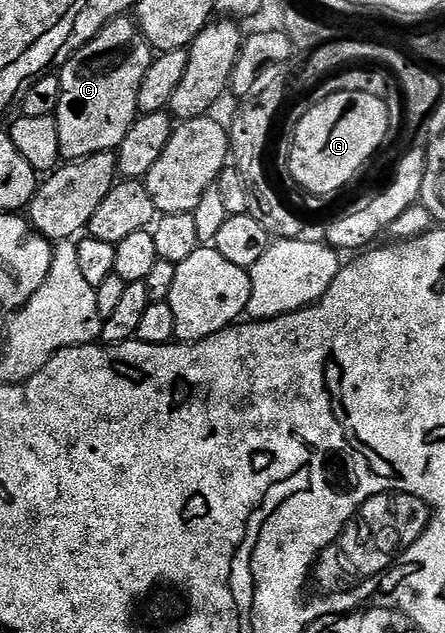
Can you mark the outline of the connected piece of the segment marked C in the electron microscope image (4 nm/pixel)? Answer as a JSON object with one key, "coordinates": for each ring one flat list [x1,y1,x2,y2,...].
{"coordinates":[[131,16,107,21,65,65,59,66,62,99,54,114,58,123,60,155,65,162,78,161,95,153,119,150,126,131,138,116,138,87,150,71,154,50]]}

